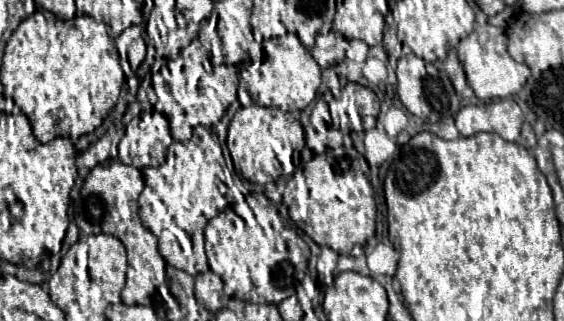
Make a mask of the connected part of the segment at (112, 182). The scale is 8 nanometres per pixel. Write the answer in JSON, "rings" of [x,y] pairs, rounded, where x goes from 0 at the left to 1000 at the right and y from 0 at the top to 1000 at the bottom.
{"rings":[[[200,498],[190,517],[168,517],[158,548],[147,567],[144,611],[151,623],[154,667],[165,698],[179,710],[186,729],[207,735],[218,766],[225,773],[225,810],[229,810],[223,885],[215,910],[215,935],[225,950],[239,947],[243,913],[270,919],[294,872],[294,816],[285,804],[278,779],[278,741],[268,717],[254,710],[246,673],[243,673],[243,617],[254,592],[254,542],[239,517],[222,517],[211,498]]]}

